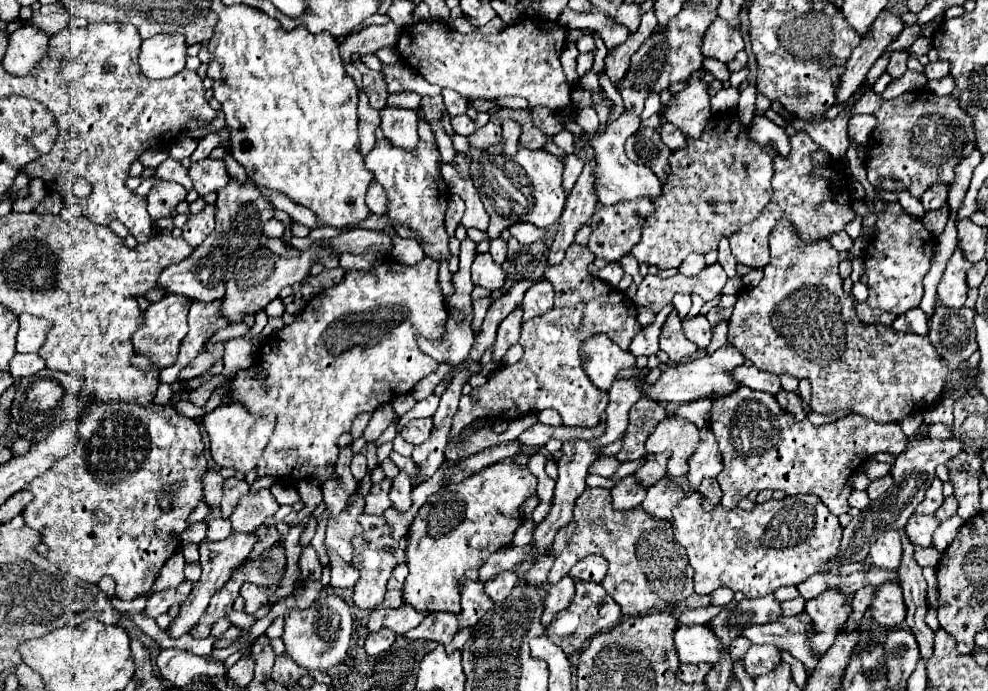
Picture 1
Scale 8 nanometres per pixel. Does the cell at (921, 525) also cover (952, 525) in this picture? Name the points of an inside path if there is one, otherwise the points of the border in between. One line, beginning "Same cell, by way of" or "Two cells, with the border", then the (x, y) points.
Two cells, with the border (933, 545), (932, 540), (934, 532), (941, 523)

